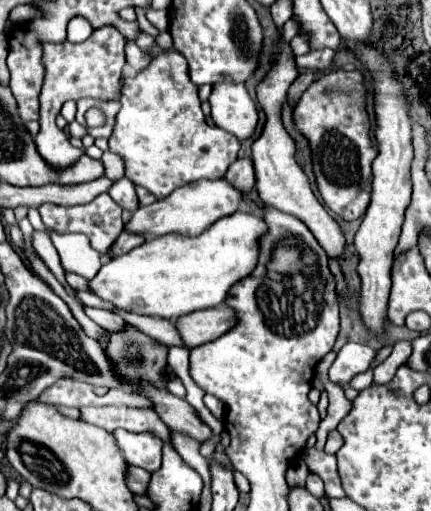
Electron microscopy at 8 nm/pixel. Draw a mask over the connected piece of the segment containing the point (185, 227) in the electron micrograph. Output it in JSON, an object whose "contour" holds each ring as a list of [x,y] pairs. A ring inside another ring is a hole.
{"contour":[[[196,180],[180,190],[174,190],[168,198],[158,200],[150,206],[142,206],[132,214],[132,220],[126,224],[126,230],[148,234],[148,236],[162,236],[162,234],[184,234],[184,236],[198,236],[206,228],[210,228],[216,220],[230,216],[238,210],[244,194],[234,188],[228,180]]]}

